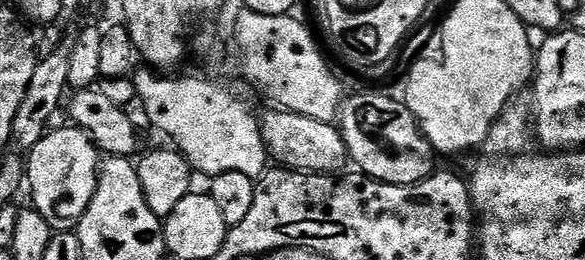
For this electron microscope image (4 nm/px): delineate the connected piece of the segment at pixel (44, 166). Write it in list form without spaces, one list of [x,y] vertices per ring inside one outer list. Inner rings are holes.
[[[69,126],[70,128],[58,128],[47,131],[46,137],[36,146],[29,149],[26,160],[26,178],[28,181],[28,192],[34,199],[33,211],[48,222],[51,233],[74,232],[79,222],[84,218],[88,206],[94,197],[94,191],[98,189],[98,170],[100,167],[100,149],[94,140],[83,128]]]

